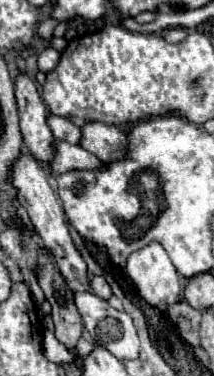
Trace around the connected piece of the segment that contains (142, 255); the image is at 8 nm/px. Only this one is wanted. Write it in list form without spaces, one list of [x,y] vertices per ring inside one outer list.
[[[151,241],[143,249],[131,253],[125,271],[137,287],[139,295],[149,305],[163,309],[177,301],[181,291],[177,271],[161,243]]]

